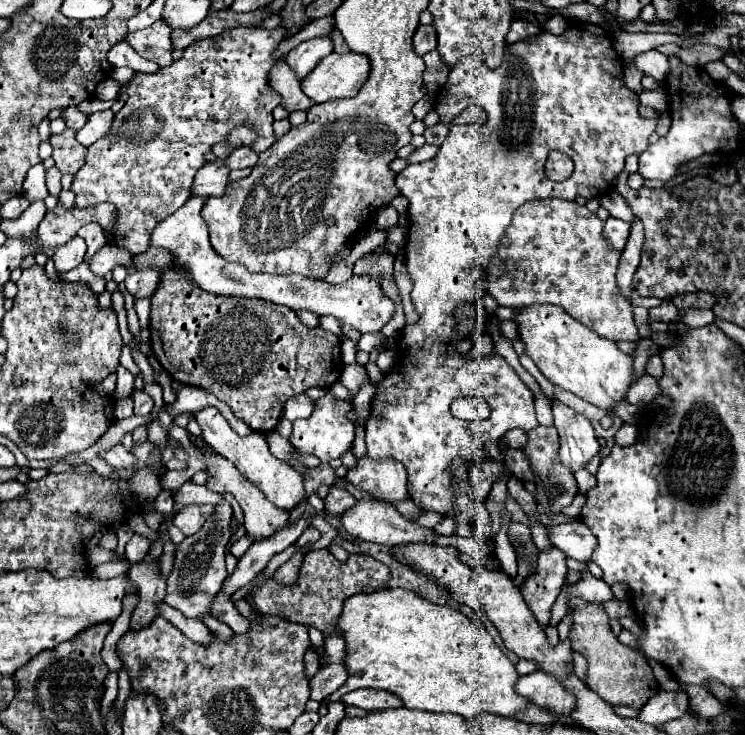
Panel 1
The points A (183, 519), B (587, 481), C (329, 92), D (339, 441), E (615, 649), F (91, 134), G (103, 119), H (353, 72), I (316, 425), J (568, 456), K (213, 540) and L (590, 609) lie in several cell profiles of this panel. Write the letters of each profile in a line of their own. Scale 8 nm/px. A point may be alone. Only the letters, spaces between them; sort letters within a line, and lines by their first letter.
A
B
C H
D I
E L
F G
J
K

